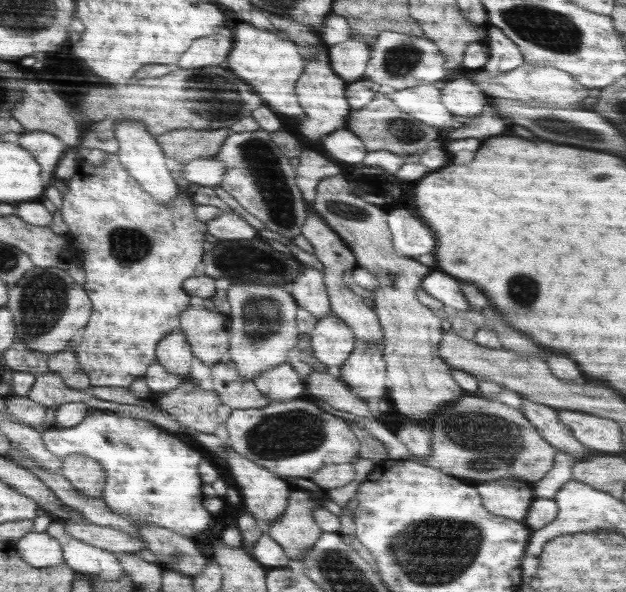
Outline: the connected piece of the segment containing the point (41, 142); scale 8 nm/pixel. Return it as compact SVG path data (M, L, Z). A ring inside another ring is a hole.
M41 130L23 132L18 146L29 151L30 155L40 164L41 170L47 174L52 172L52 176L54 176L59 160L69 149L57 136L49 132L41 132Z

